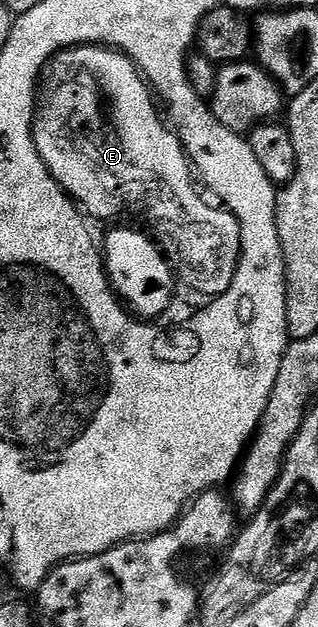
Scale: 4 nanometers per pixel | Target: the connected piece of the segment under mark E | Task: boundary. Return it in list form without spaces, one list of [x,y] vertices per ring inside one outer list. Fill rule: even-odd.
[[[100,45],[62,49],[52,59],[51,69],[44,72],[39,83],[39,98],[33,112],[33,140],[37,146],[37,154],[44,161],[49,172],[56,172],[57,177],[61,179],[62,183],[65,183],[66,187],[69,187],[70,191],[73,191],[73,194],[78,195],[80,199],[84,199],[90,210],[102,215],[102,217],[117,215],[117,211],[137,211],[137,207],[129,207],[129,203],[125,203],[125,199],[157,199],[157,195],[161,195],[161,199],[169,199],[169,203],[165,203],[165,207],[169,207],[169,211],[157,211],[157,215],[161,215],[161,219],[157,219],[157,223],[161,227],[161,231],[173,231],[172,249],[185,249],[185,251],[171,251],[173,259],[187,259],[187,261],[170,261],[169,264],[173,266],[173,269],[185,269],[187,281],[191,285],[195,285],[197,289],[207,291],[207,293],[223,291],[229,285],[233,265],[235,265],[235,257],[237,257],[237,227],[234,226],[232,216],[210,211],[208,202],[204,198],[201,199],[200,193],[197,192],[198,184],[195,182],[195,175],[191,170],[189,157],[186,155],[185,149],[181,146],[176,134],[167,126],[166,120],[162,116],[162,120],[157,116],[156,106],[158,107],[158,104],[155,102],[154,92],[146,83],[145,76],[137,70],[137,66],[126,55]]]

